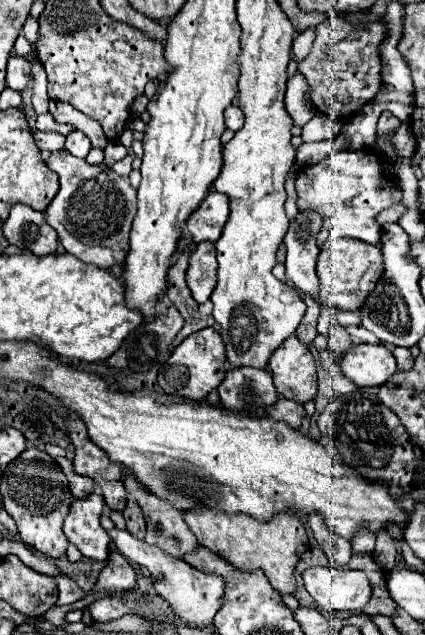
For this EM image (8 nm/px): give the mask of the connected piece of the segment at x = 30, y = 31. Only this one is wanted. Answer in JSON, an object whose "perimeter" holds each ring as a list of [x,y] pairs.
{"perimeter":[[[28,16],[26,22],[24,22],[24,26],[22,26],[22,34],[26,36],[28,42],[34,44],[36,42],[36,34],[38,34],[38,20],[32,18],[32,16]]]}

